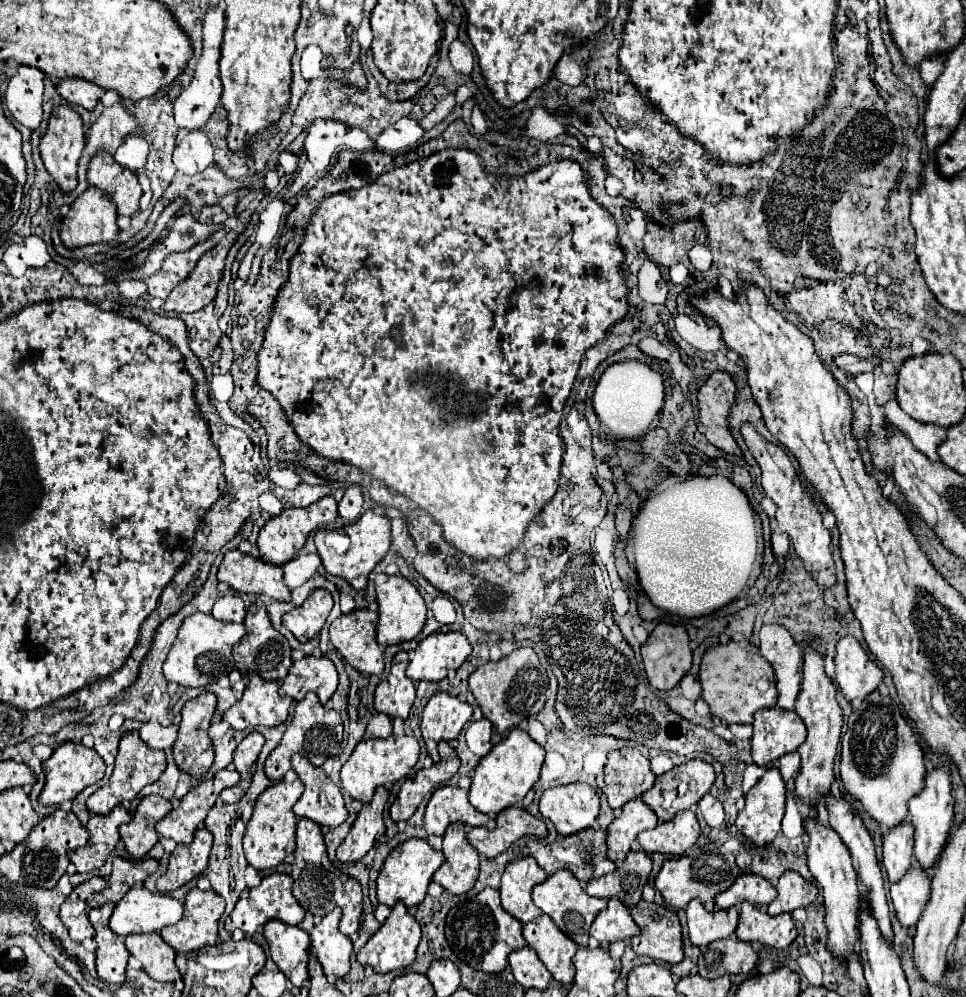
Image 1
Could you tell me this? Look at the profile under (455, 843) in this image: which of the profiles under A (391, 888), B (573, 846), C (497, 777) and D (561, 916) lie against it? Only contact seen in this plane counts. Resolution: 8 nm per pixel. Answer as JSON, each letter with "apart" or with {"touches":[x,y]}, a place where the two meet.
{"A":{"touches":[441,865]},"B":"apart","C":"apart","D":"apart"}

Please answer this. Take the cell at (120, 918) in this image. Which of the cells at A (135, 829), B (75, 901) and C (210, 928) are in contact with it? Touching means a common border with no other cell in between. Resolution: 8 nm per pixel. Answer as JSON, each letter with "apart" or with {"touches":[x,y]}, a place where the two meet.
{"A":"apart","B":"apart","C":{"touches":[176,922]}}

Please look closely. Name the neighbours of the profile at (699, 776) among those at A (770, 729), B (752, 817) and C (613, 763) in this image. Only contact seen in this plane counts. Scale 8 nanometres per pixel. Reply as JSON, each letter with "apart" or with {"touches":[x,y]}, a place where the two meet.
{"A":"apart","B":"apart","C":{"touches":[650,788]}}

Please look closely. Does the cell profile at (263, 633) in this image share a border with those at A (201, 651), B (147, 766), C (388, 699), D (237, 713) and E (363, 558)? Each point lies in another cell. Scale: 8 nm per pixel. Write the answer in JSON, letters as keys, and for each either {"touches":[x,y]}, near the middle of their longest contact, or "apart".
{"A":{"touches":[239,639]},"B":"apart","C":"apart","D":{"touches":[263,678]},"E":"apart"}

